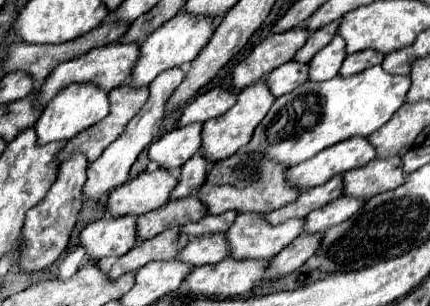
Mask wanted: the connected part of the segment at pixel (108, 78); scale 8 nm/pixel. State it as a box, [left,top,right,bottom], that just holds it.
[38,42,140,106]

